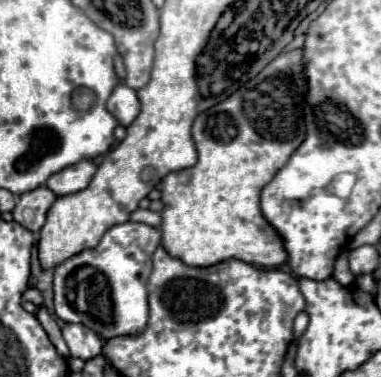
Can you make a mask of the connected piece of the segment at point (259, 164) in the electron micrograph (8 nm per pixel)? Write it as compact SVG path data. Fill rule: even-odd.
M296 48L276 56L268 64L268 68L258 76L258 80L244 84L230 98L202 112L194 120L192 136L196 138L198 150L196 166L172 172L160 184L164 202L160 232L162 246L170 256L194 268L212 266L230 258L238 258L242 262L266 268L288 262L282 236L260 212L260 192L306 138L306 120L300 106L302 98L306 96L304 86L304 50Z

